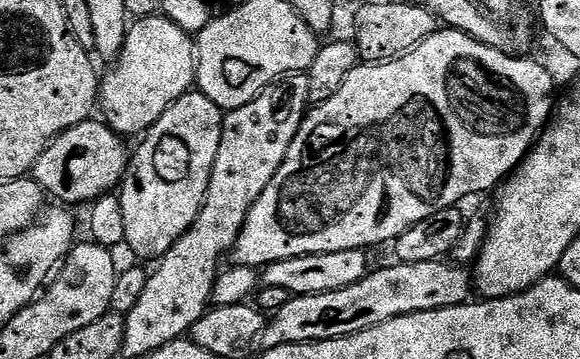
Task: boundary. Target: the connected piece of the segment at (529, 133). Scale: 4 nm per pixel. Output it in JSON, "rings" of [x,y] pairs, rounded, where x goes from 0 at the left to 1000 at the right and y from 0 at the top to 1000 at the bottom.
{"rings":[[[757,81],[748,97],[729,111],[716,139],[690,153],[686,164],[616,184],[595,217],[591,237],[584,237],[584,259],[578,259],[571,281],[545,290],[528,318],[516,370],[509,370],[509,393],[502,393],[502,415],[495,415],[488,460],[481,460],[474,493],[467,493],[467,515],[460,515],[460,526],[453,526],[440,571],[433,571],[419,638],[398,702],[400,730],[450,749],[466,733],[502,716],[584,705],[591,694],[638,694],[636,688],[650,688],[655,677],[676,680],[702,638],[709,638],[709,627],[729,616],[729,604],[743,604],[743,593],[786,577],[797,563],[793,554],[802,554],[807,543],[843,532],[850,518],[855,524],[891,474],[900,443],[919,418],[921,398],[948,334],[957,298],[952,203],[936,178],[905,162],[912,159],[876,153],[860,136],[847,136],[790,86]]]}

